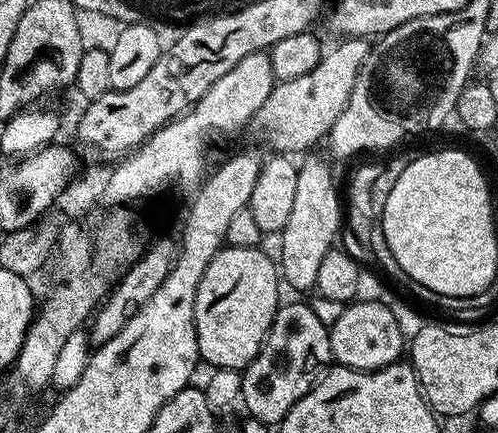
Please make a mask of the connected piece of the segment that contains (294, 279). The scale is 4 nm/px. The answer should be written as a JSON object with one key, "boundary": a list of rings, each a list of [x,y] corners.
{"boundary":[[[308,159],[299,164],[298,185],[294,192],[294,206],[290,208],[290,221],[286,221],[283,231],[279,232],[280,259],[278,255],[278,271],[283,282],[288,283],[296,291],[311,292],[318,281],[318,268],[322,265],[322,257],[333,250],[336,234],[342,231],[342,195],[336,192],[336,183],[332,180],[332,171],[324,159]]]}

